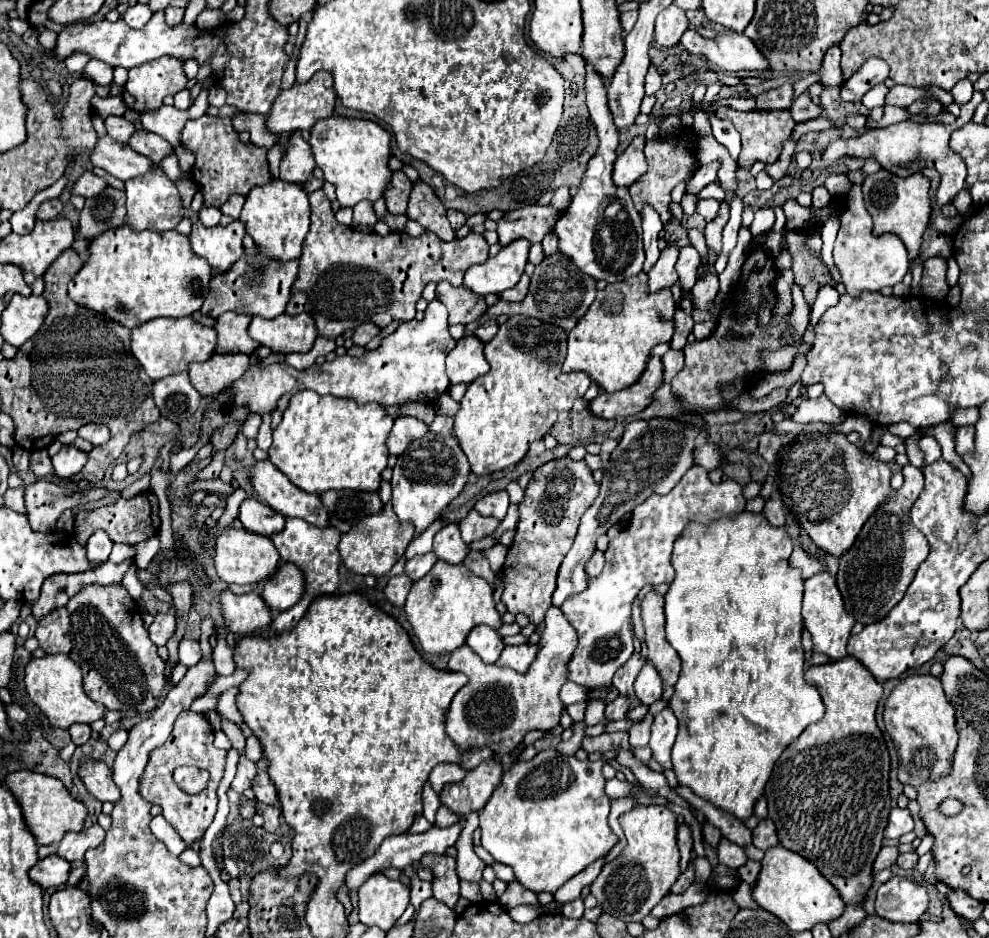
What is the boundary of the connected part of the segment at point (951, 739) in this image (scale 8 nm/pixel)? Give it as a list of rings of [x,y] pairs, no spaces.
[[[932,674],[906,676],[884,704],[884,728],[900,754],[898,780],[902,784],[916,788],[924,782],[936,782],[950,774],[958,732],[954,710],[942,690],[940,678]]]

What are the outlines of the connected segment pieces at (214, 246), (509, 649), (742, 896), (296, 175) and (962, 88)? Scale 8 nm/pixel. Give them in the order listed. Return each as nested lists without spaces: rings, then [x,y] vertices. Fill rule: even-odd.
[[[200,220],[192,224],[192,250],[206,258],[208,264],[218,270],[226,272],[238,262],[244,254],[242,238],[246,234],[246,226],[242,220],[234,220],[228,226],[214,226],[206,228]]]
[[[524,644],[524,646],[506,646],[502,650],[500,660],[496,662],[498,666],[512,668],[516,672],[526,672],[532,660],[538,654],[538,644]]]
[[[744,882],[738,884],[738,890],[734,892],[734,898],[736,898],[736,902],[738,902],[740,908],[758,908],[756,900],[752,898],[752,886],[748,886]]]
[[[296,132],[290,136],[290,146],[280,162],[280,180],[284,182],[306,182],[312,176],[316,162],[310,144]]]
[[[965,78],[952,88],[952,98],[954,98],[954,102],[958,106],[962,106],[970,101],[973,92],[973,84]]]

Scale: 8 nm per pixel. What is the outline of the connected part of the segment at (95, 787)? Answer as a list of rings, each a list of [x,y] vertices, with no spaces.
[[[82,758],[78,774],[80,774],[82,784],[88,788],[88,792],[100,802],[120,800],[120,792],[116,790],[116,784],[112,780],[112,770],[102,760]]]

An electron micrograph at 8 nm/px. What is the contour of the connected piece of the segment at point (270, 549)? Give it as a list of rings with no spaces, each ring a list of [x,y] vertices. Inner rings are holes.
[[[228,528],[216,540],[216,572],[226,584],[254,584],[276,576],[280,554],[268,536],[260,536],[248,530]]]

